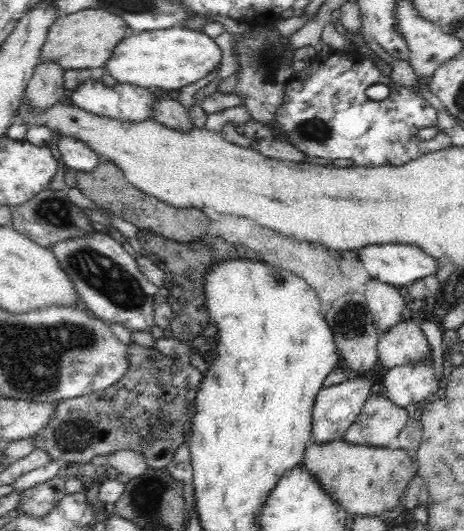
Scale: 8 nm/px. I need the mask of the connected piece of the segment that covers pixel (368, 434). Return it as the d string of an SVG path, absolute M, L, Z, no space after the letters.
M369 396L344 441L361 446L390 446L408 424L408 413L382 396Z

